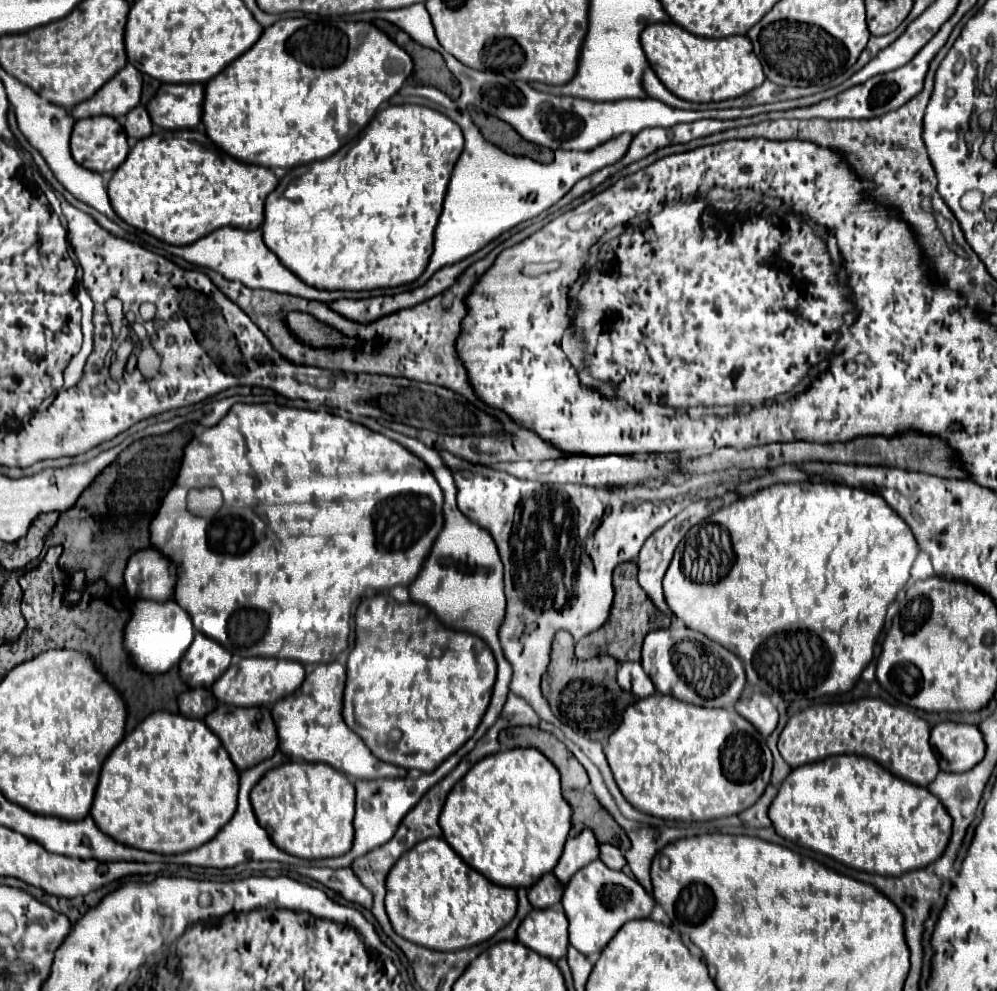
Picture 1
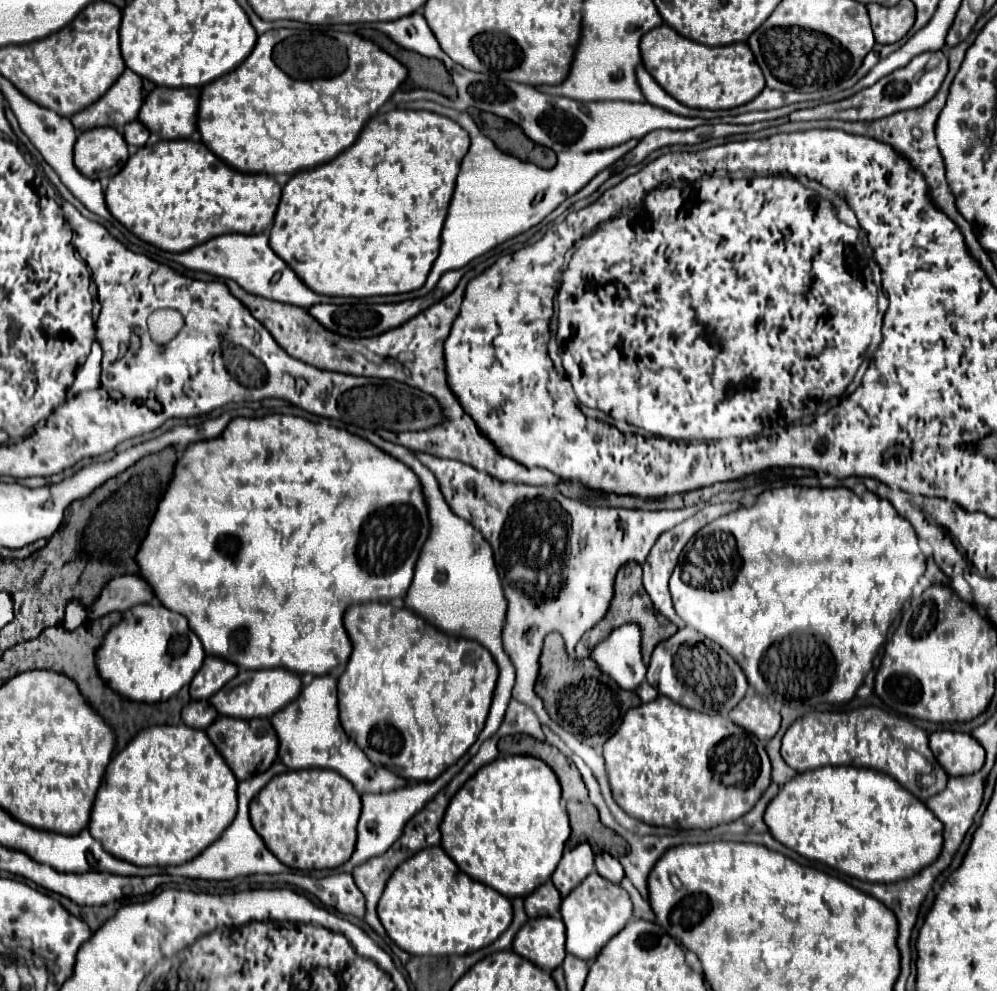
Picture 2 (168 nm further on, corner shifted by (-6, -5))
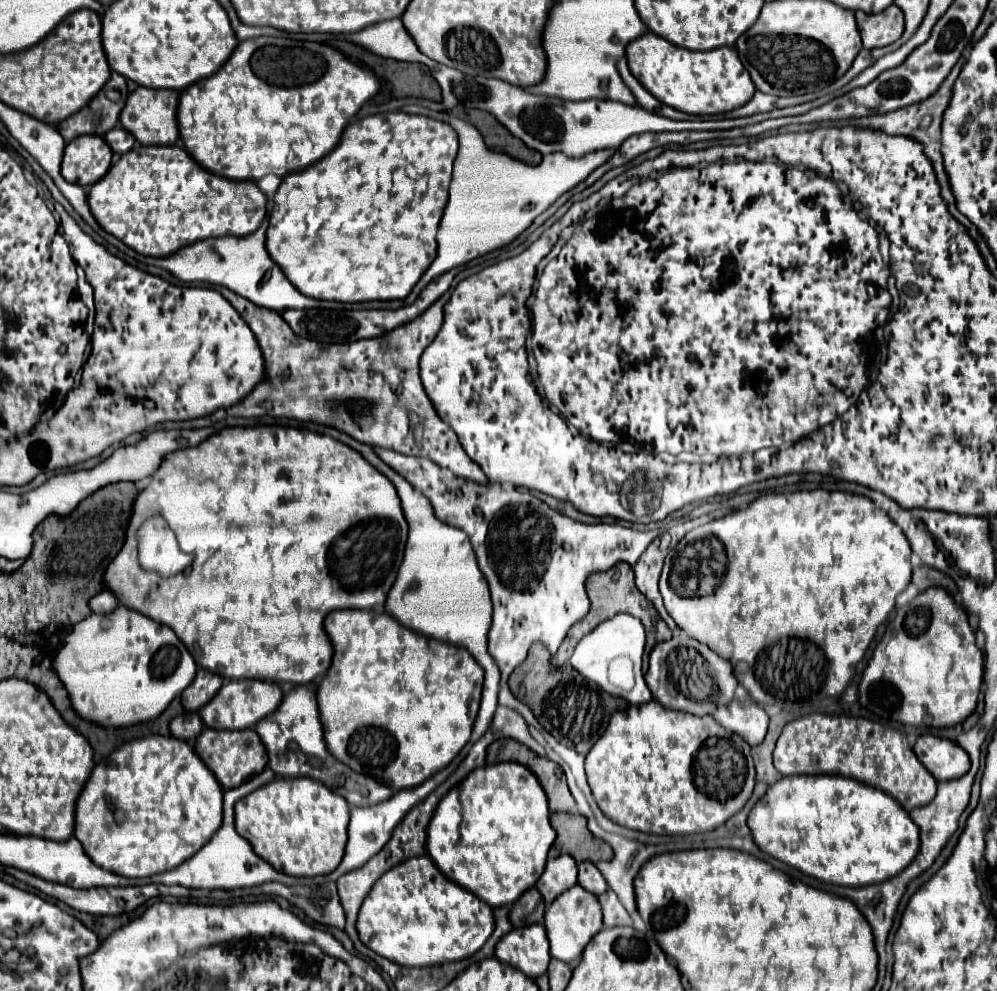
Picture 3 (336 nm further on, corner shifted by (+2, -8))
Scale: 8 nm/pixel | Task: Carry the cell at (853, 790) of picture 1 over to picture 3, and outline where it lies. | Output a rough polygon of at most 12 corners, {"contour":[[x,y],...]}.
{"contour":[[842,775],[782,777],[756,845],[826,883],[904,871],[920,829]]}

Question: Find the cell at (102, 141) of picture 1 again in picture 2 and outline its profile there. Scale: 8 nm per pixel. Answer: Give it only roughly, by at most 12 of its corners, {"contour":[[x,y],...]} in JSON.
{"contour":[[92,128],[74,144],[88,178],[114,176],[128,144],[114,128]]}

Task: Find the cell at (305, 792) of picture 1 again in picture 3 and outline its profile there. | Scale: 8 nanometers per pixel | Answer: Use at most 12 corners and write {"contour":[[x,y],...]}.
{"contour":[[310,777],[236,803],[236,831],[276,871],[340,865],[346,799]]}

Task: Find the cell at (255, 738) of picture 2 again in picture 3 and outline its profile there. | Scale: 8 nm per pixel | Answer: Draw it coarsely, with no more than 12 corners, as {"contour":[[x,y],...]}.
{"contour":[[204,729],[194,745],[222,789],[262,773],[254,729]]}

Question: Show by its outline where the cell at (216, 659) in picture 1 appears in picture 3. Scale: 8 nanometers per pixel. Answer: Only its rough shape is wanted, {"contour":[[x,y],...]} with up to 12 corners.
{"contour":[[212,671],[182,691],[184,709],[198,711],[216,695],[224,679]]}

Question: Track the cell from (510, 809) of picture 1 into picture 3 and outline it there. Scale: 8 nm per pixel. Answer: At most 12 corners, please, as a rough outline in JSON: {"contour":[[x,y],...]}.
{"contour":[[520,763],[440,801],[428,857],[482,901],[536,885],[556,839]]}

